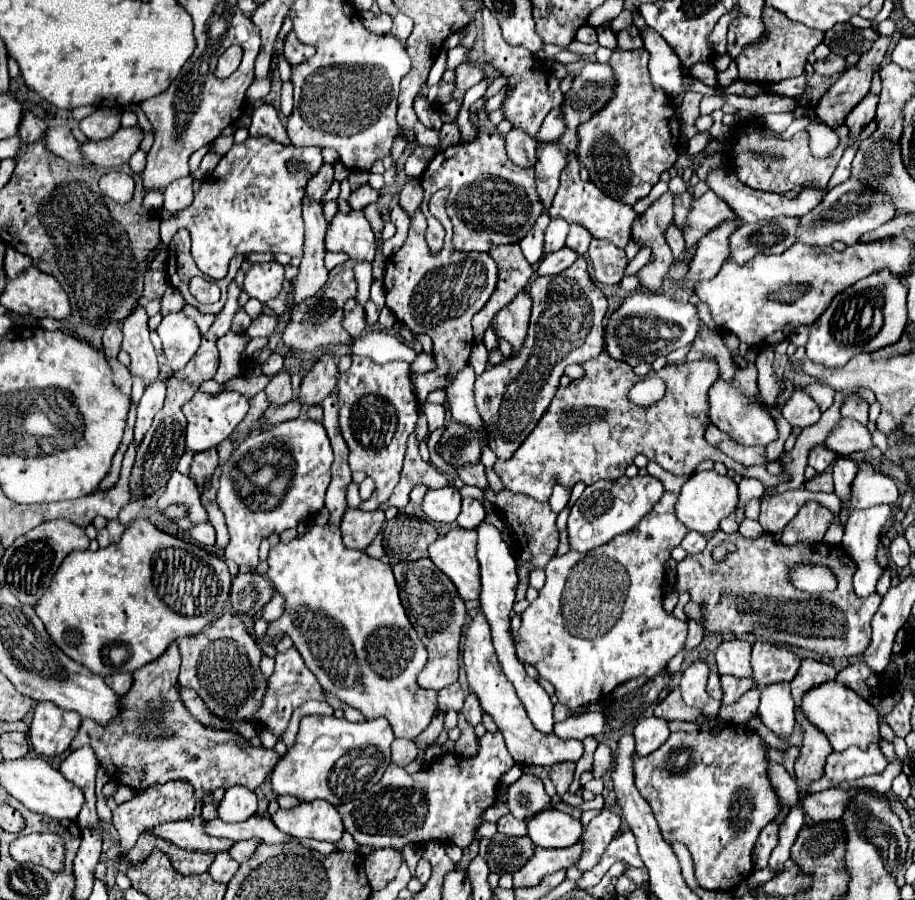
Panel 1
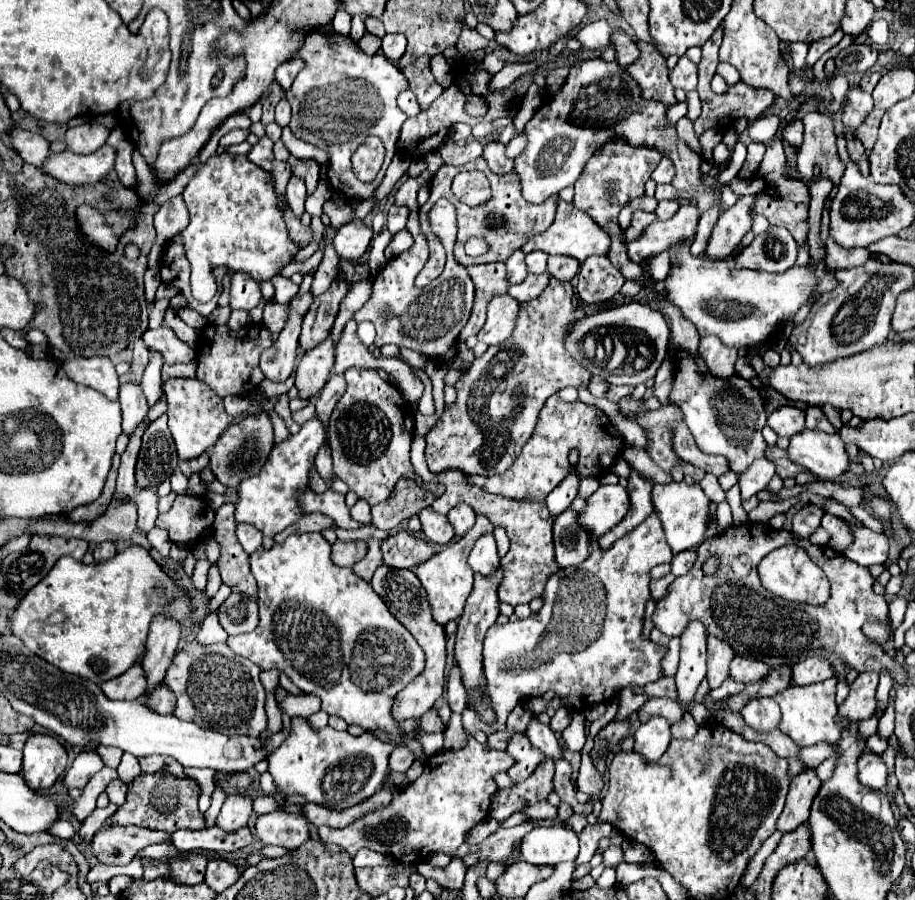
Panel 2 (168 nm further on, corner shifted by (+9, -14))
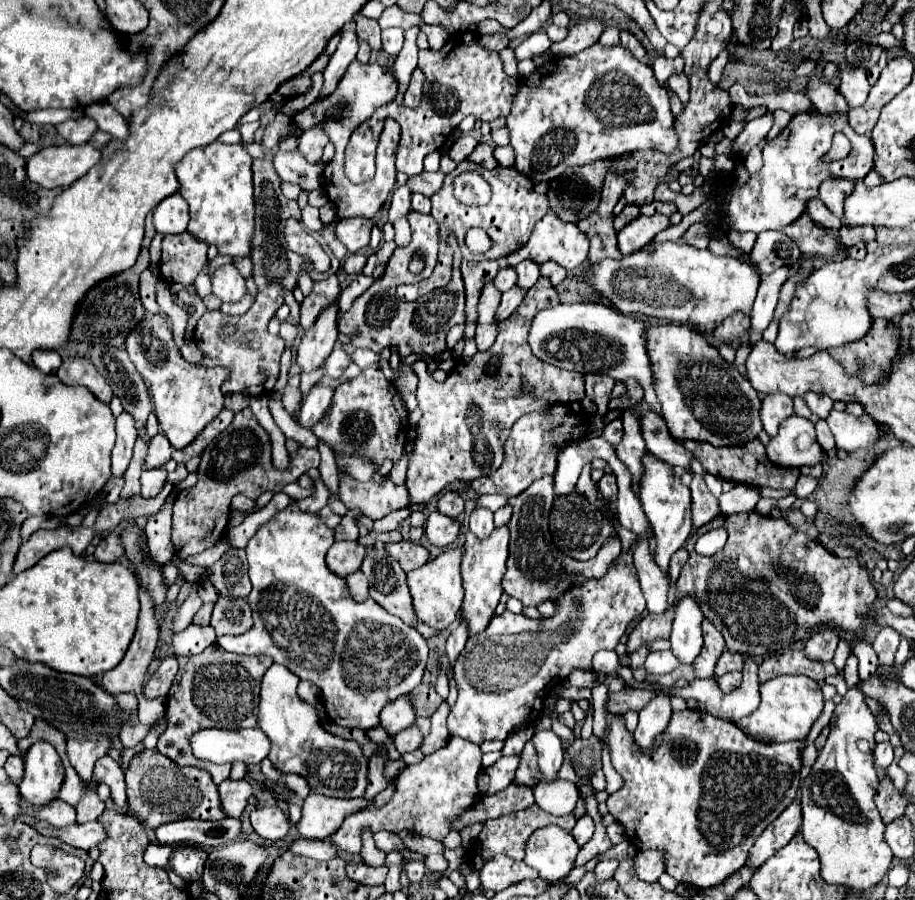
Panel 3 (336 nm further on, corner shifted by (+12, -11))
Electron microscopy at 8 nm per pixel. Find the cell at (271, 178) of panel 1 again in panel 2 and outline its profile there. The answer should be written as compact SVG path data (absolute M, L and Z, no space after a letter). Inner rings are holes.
M212 155L200 165L182 197L190 211L190 223L180 237L192 265L192 295L202 303L216 295L216 267L228 267L234 273L244 271L256 281L264 281L278 275L300 251L300 245L290 239L272 175L260 171L246 155Z

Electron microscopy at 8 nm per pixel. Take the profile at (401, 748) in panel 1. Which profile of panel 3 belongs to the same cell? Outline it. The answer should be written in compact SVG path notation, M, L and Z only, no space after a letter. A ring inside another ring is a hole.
M413 724L413 726L405 728L403 732L399 732L399 734L395 736L395 746L397 746L399 754L417 750L421 742L423 742L423 734L421 734L421 730L419 730L419 726L417 726L417 724Z

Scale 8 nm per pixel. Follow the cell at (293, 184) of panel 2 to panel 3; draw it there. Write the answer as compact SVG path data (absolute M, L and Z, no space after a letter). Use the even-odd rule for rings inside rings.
M277 148L273 154L275 154L273 156L273 166L275 166L275 172L279 174L281 180L299 184L301 188L305 188L309 192L322 186L322 165L309 164L305 160L305 156L301 156L299 150L283 152L283 150Z

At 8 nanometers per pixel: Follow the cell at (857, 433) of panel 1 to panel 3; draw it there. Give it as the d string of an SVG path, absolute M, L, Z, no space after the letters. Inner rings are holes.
M789 416L779 424L777 436L769 440L765 446L769 462L781 468L801 468L803 464L823 462L827 456L823 454L819 442L815 440L815 428L807 418Z

